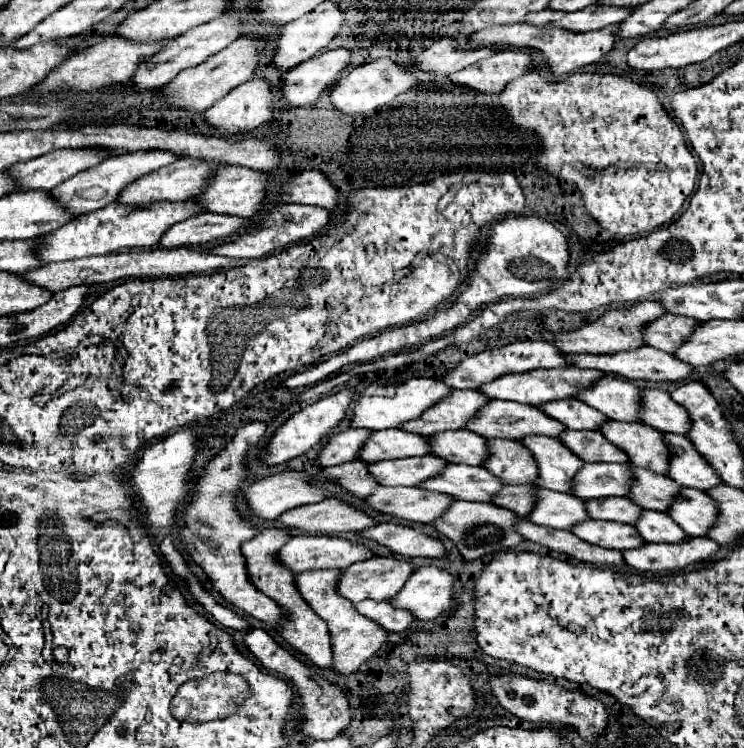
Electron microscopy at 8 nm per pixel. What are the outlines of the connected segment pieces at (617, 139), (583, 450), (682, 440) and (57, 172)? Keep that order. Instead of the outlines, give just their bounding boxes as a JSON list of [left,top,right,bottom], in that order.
[[500,71,698,235],[558,431,628,463],[666,435,722,491],[10,147,112,189]]

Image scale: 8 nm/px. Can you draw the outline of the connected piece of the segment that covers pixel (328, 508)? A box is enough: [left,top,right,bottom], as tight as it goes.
[278,497,378,535]

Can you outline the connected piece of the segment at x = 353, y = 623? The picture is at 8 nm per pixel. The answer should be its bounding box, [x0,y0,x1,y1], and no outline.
[296,569,388,673]

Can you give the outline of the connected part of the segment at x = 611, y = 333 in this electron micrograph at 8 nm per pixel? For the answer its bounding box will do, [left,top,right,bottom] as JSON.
[556,301,668,355]

